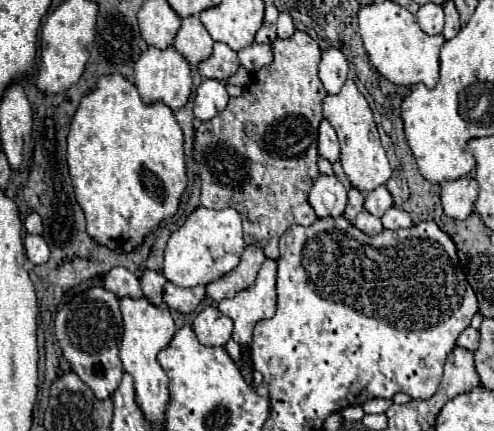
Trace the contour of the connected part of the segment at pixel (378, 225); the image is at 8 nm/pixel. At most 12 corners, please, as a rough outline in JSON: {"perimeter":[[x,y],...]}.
{"perimeter":[[366,209],[352,221],[366,235],[378,235],[384,227]]}

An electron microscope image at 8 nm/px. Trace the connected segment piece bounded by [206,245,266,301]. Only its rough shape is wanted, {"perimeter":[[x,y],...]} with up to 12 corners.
{"perimeter":[[248,245],[230,273],[208,283],[214,301],[254,285],[266,255]]}

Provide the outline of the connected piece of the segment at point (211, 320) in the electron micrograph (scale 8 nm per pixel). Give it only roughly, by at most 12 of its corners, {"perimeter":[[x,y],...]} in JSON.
{"perimeter":[[216,307],[196,315],[192,327],[202,345],[224,347],[234,323]]}

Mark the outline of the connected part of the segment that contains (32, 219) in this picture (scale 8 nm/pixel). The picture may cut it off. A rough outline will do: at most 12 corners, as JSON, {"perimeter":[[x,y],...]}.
{"perimeter":[[38,213],[24,221],[28,233],[42,233],[42,219]]}

